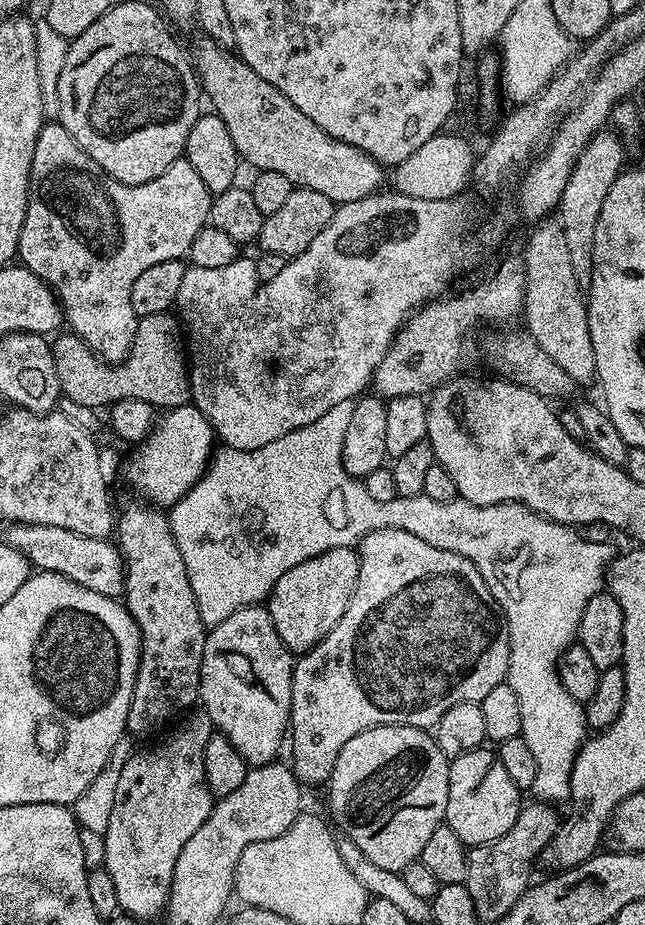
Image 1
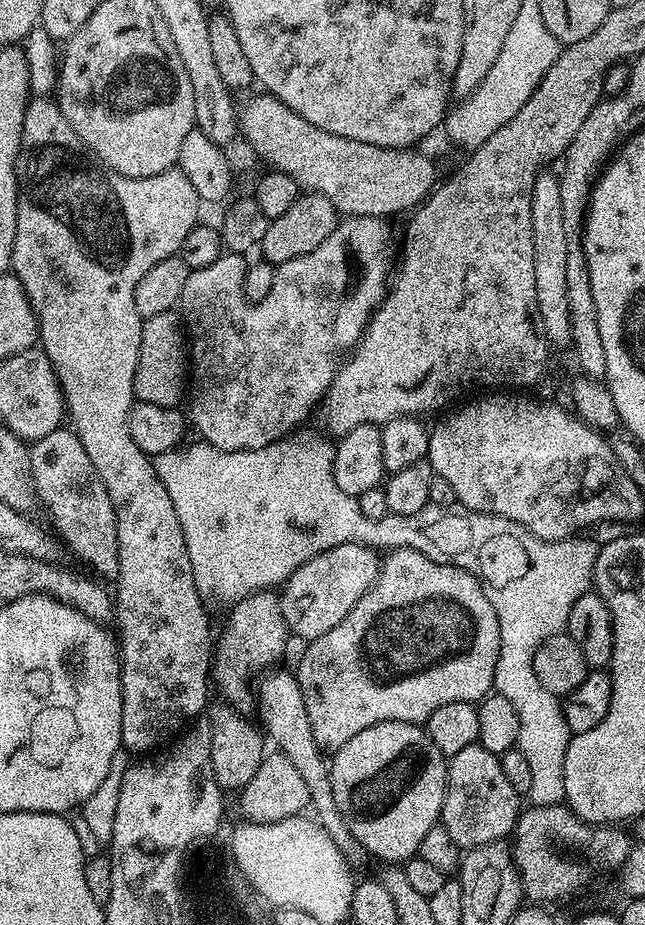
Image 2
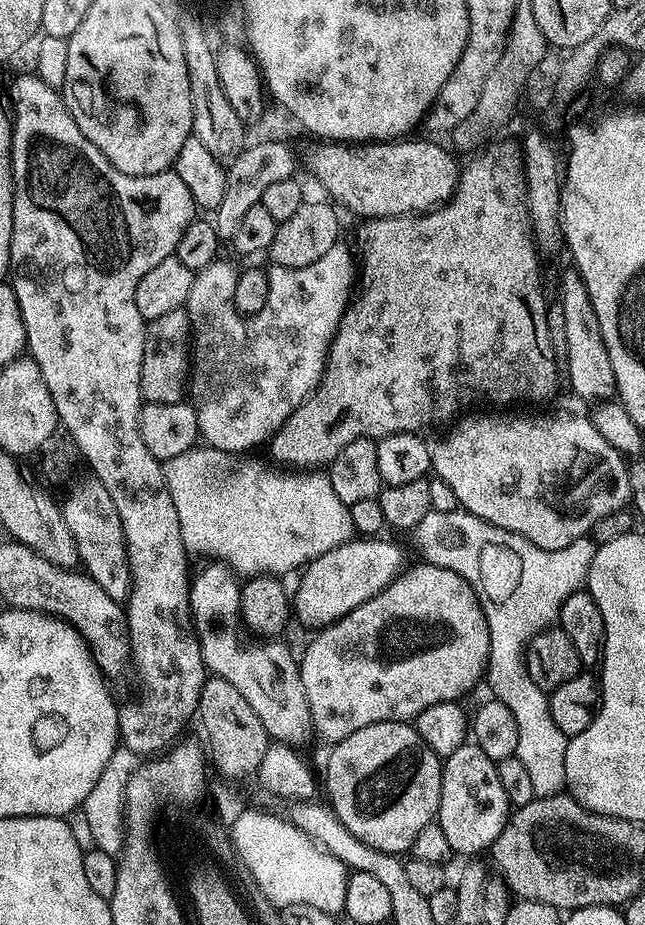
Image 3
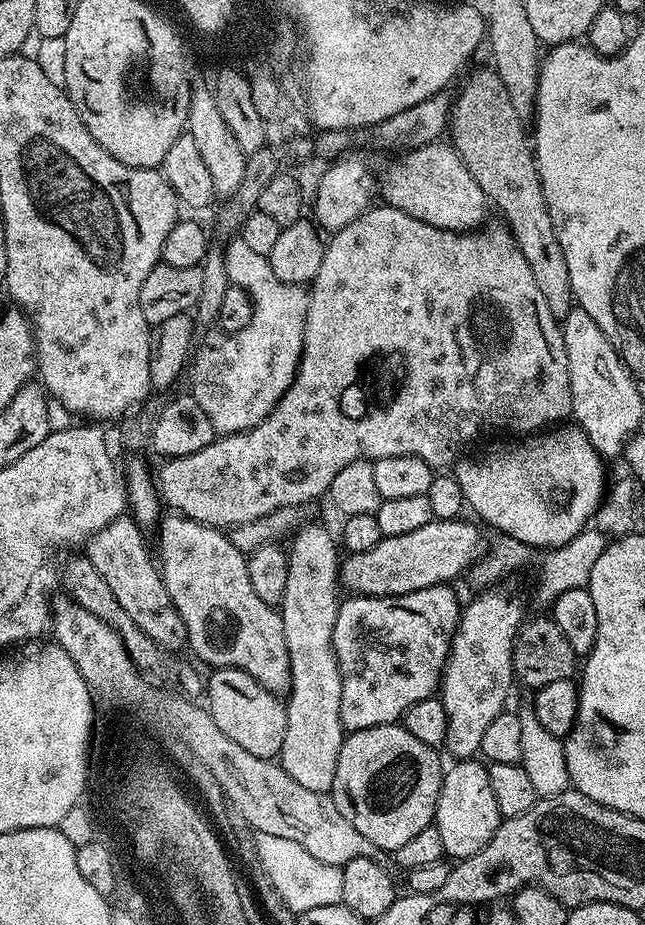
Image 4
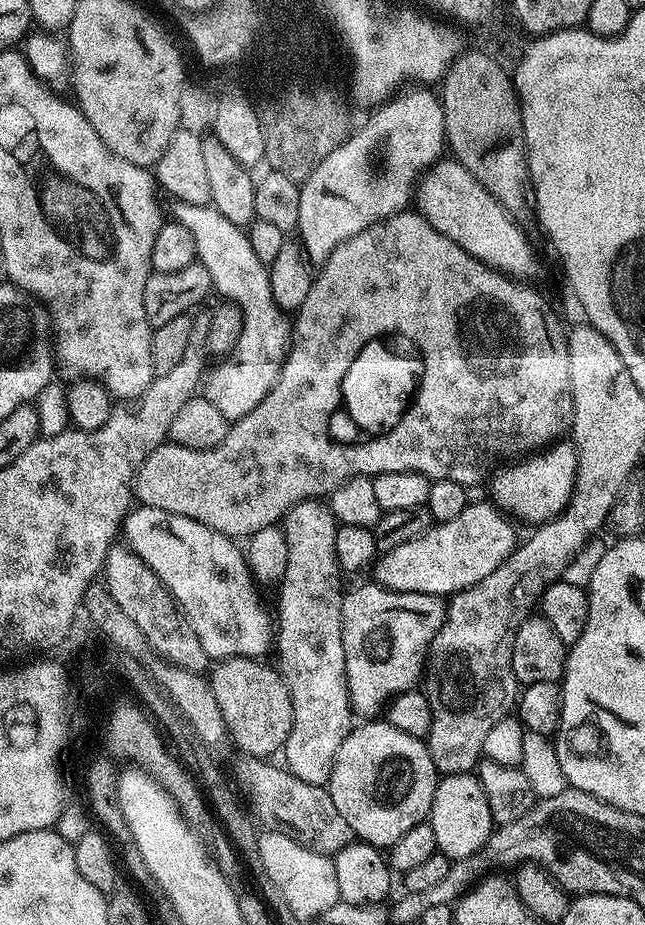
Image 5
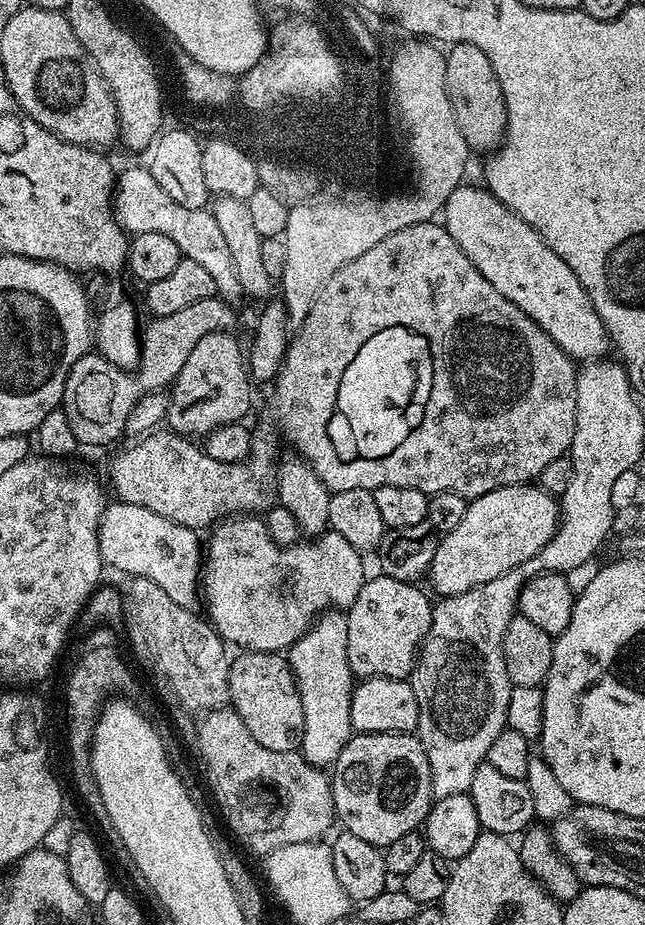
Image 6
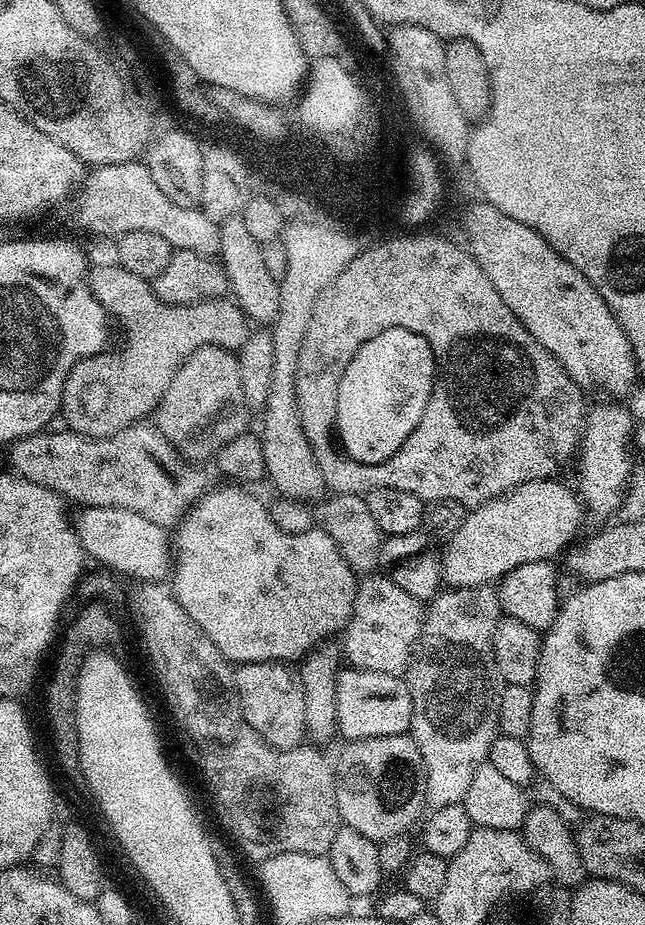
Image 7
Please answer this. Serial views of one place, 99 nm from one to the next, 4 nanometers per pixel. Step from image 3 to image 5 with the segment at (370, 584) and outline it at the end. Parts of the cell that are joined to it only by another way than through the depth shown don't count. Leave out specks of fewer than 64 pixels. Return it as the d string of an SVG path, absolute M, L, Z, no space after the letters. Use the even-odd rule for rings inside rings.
M470 502L458 518L442 522L402 546L383 553L375 561L375 583L392 588L395 592L417 592L441 598L451 597L466 590L486 574L494 574L502 562L518 547L516 528L507 520L505 513L495 503L476 504Z

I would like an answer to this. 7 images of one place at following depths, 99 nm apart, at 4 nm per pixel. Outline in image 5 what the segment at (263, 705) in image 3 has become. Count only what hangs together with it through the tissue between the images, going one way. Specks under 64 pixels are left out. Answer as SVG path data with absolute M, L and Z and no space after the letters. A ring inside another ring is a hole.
M136 506L129 511L124 518L122 525L123 543L134 554L138 554L138 558L142 558L142 562L146 562L150 566L150 570L154 570L154 574L158 574L158 578L165 586L168 587L168 593L176 601L184 617L190 622L190 626L194 630L194 634L198 634L198 640L202 642L202 648L206 650L206 654L213 661L228 660L231 656L254 656L263 657L264 651L271 649L274 644L274 622L268 618L260 606L260 600L256 594L255 588L252 586L253 575L250 573L250 565L246 559L245 553L242 551L235 539L231 536L223 536L218 530L210 530L210 526L202 526L202 522L194 522L194 518L182 518L182 514L170 514L166 510L158 510L157 508L145 508Z

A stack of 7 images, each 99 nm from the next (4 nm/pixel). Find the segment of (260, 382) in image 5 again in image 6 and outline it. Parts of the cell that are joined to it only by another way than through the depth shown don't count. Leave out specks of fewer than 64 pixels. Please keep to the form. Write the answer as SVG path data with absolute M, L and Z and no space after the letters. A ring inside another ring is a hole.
M147 167L128 168L119 173L114 184L114 215L129 234L166 234L178 246L181 257L199 262L214 278L216 291L221 297L233 298L241 295L242 289L234 262L230 258L230 249L218 222L214 222L211 211L203 208L178 206L147 170Z

